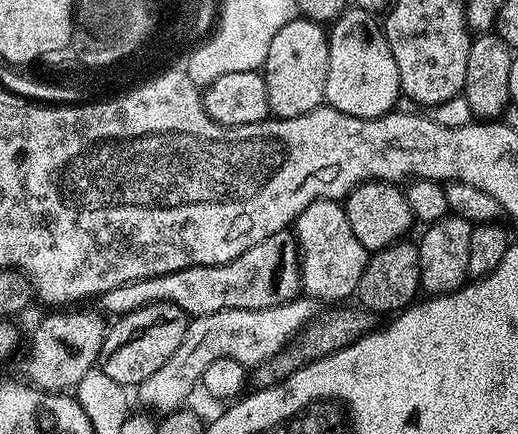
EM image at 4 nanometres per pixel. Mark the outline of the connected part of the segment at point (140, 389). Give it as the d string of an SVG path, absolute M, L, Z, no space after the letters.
M297 298L262 310L222 310L189 319L178 350L174 350L174 354L162 362L161 368L154 370L154 374L150 374L150 378L135 389L140 399L139 407L152 414L167 414L185 407L189 403L188 395L192 387L195 384L197 387L206 366L210 366L210 362L218 362L218 358L234 358L234 362L245 366L264 364L288 347L300 331L315 319L318 315L316 307L317 301L312 298Z

